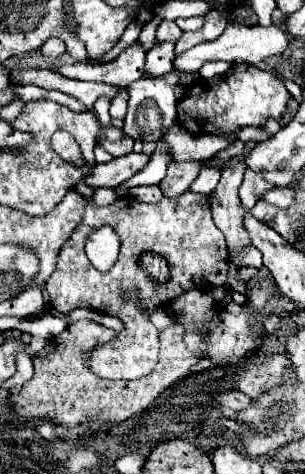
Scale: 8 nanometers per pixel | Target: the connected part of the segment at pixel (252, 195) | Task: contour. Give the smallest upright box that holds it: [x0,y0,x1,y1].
[239,169,273,209]

